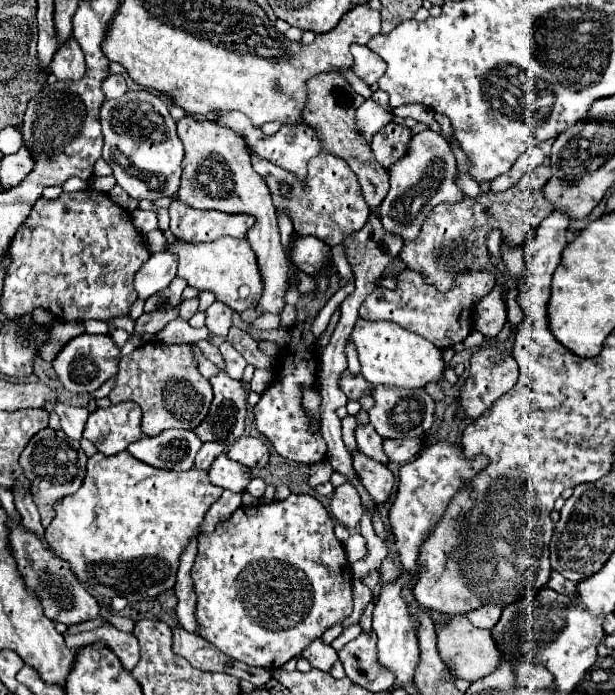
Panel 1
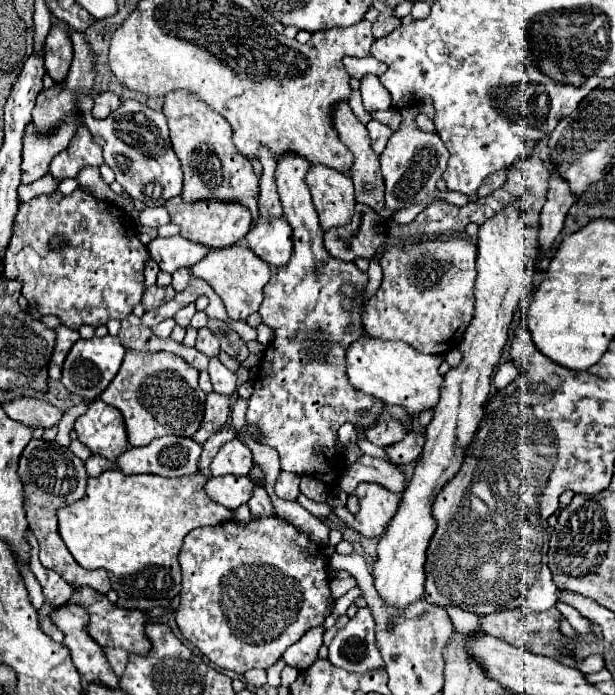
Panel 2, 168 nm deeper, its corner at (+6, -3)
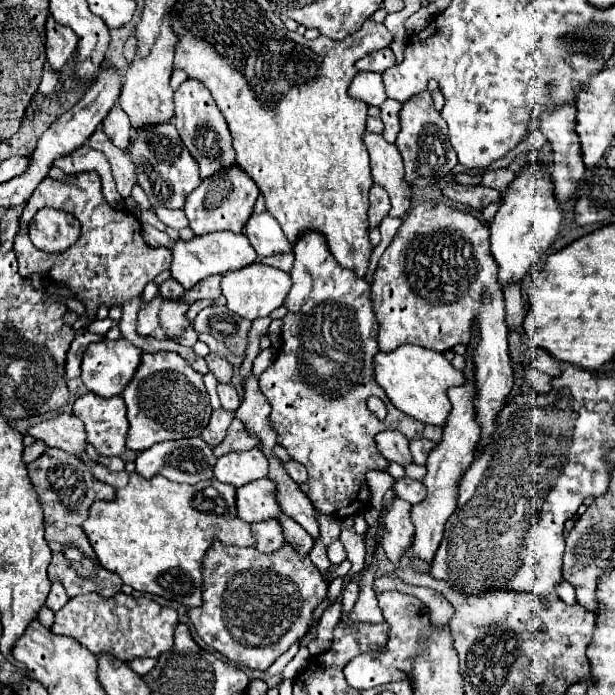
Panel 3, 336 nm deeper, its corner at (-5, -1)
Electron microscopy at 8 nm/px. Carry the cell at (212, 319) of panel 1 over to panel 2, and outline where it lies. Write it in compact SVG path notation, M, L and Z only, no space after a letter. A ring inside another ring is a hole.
M204 326L204 328L198 330L196 348L198 348L200 352L204 352L206 356L218 356L218 350L220 350L220 346L218 346L218 338L212 336L212 330L210 330L210 328Z

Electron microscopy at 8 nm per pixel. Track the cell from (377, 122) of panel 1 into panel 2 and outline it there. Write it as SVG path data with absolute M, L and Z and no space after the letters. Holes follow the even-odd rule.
M364 76L364 80L360 80L360 92L368 114L390 108L390 96L376 76Z

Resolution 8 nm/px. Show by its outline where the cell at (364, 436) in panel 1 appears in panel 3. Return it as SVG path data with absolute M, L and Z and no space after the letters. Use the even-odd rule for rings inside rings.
M401 478L401 480L397 480L395 482L395 492L397 492L397 496L399 498L403 498L405 502L409 502L409 504L419 504L419 502L423 502L425 500L425 486L421 484L421 482L417 482L417 480L411 480L411 478Z

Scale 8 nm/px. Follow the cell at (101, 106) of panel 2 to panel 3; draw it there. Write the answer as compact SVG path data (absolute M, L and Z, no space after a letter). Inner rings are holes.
M117 104L111 108L107 118L103 120L103 132L107 134L107 138L117 148L129 150L129 144L131 144L131 124L129 124L127 114Z

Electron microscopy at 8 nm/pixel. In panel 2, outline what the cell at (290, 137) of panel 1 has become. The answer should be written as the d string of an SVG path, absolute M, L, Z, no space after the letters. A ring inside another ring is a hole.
M288 152L278 158L276 166L276 184L280 202L284 208L284 218L292 226L294 232L294 254L290 262L284 268L278 268L276 276L270 278L270 282L264 286L264 302L258 310L262 316L262 322L268 324L274 330L274 340L266 348L258 378L254 382L252 398L248 400L248 412L246 420L248 424L256 424L260 428L260 442L266 446L272 446L280 454L280 466L282 470L294 472L298 476L314 476L328 486L334 486L338 476L342 474L342 458L336 452L336 430L344 422L362 424L364 430L376 420L376 416L382 412L384 402L380 398L374 398L370 394L364 394L350 386L346 376L346 348L360 338L362 322L362 292L368 284L366 272L360 272L354 262L342 262L328 254L322 242L322 228L318 224L318 214L314 210L314 204L310 200L310 190L304 184L304 174L308 172L312 164L304 160L302 156L296 156L296 152ZM352 324L352 334L344 334L344 328Z

